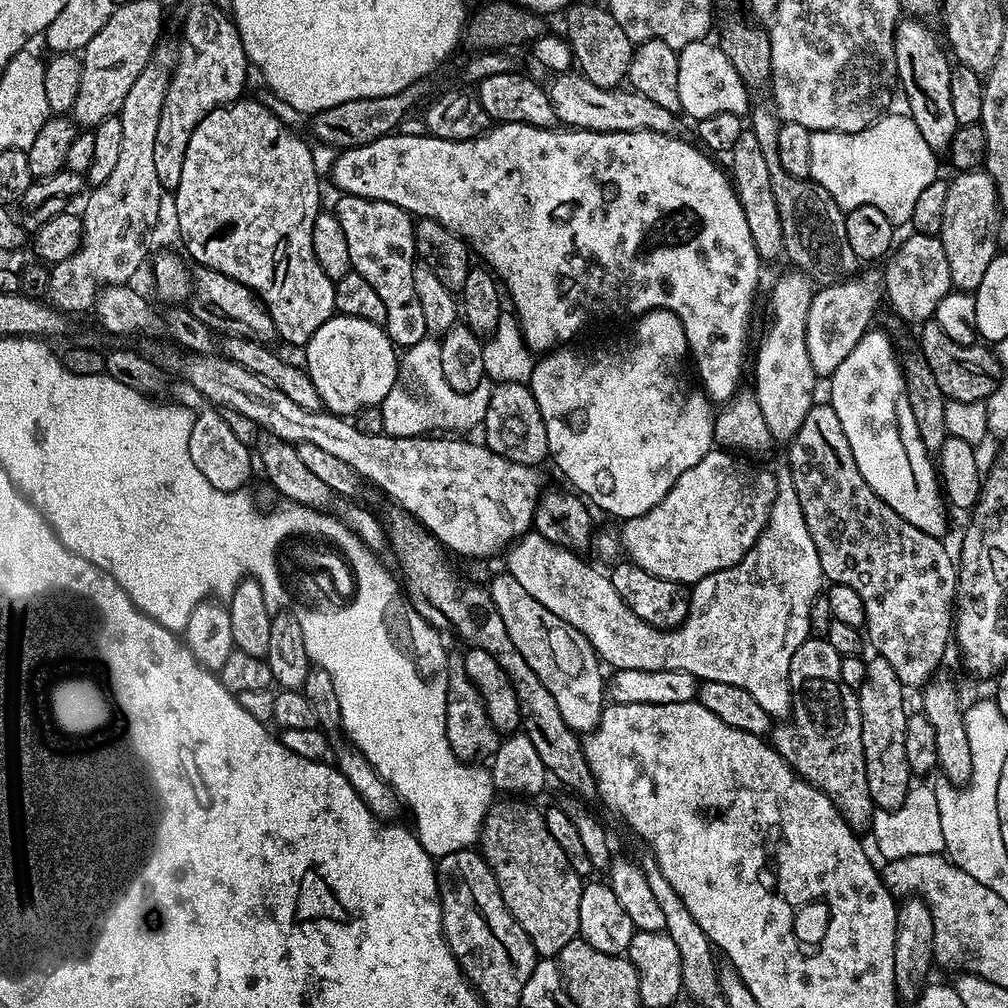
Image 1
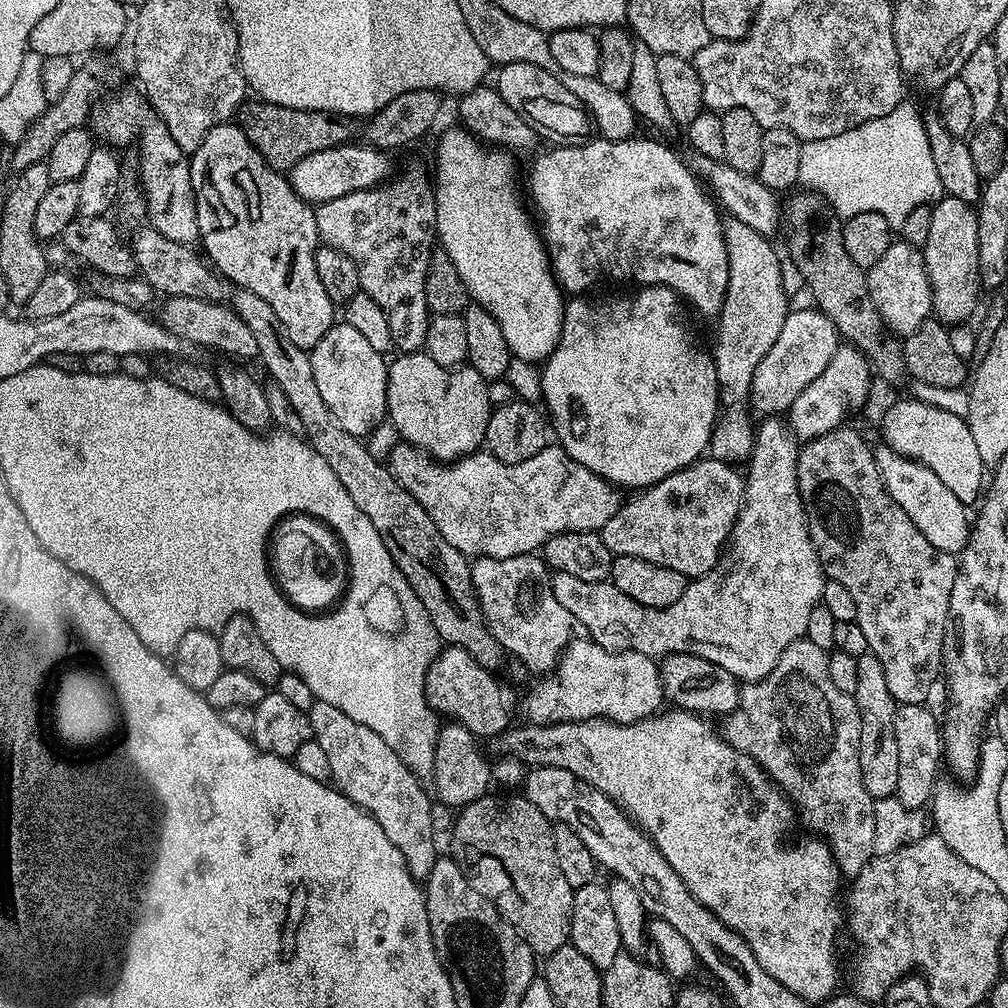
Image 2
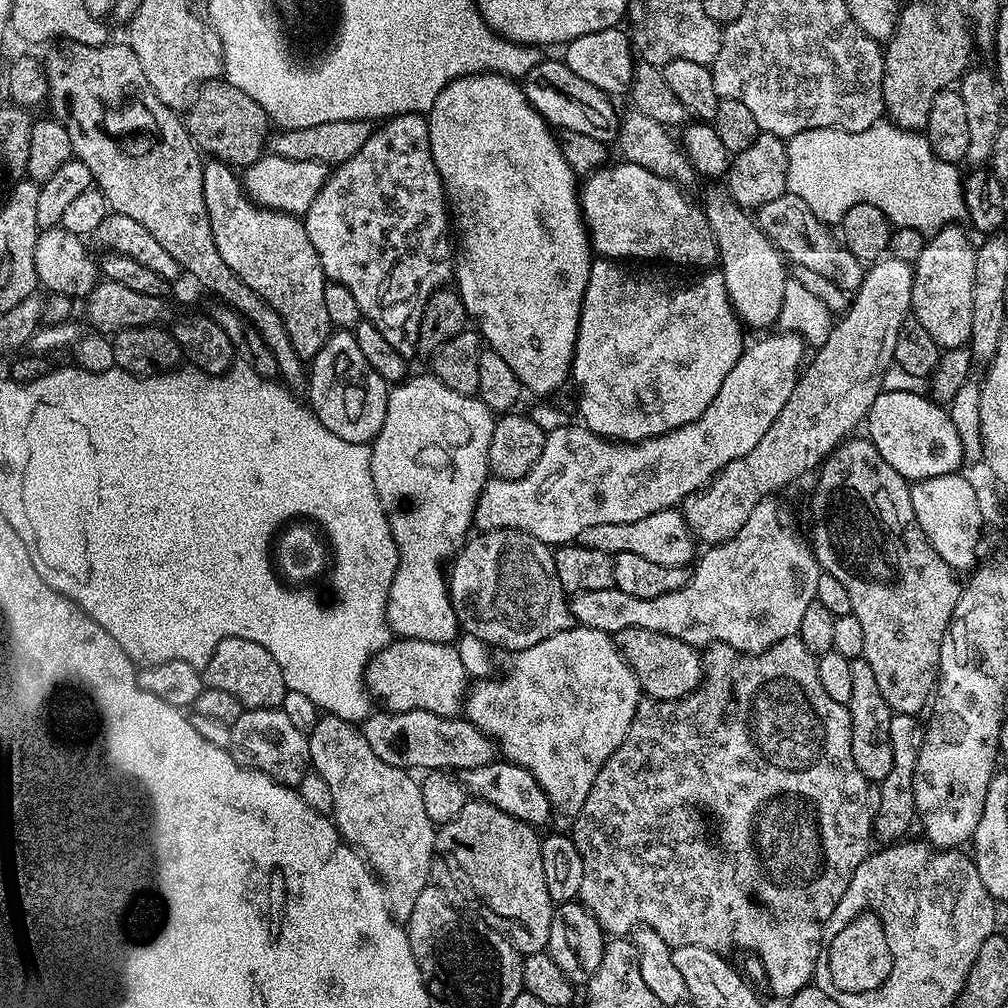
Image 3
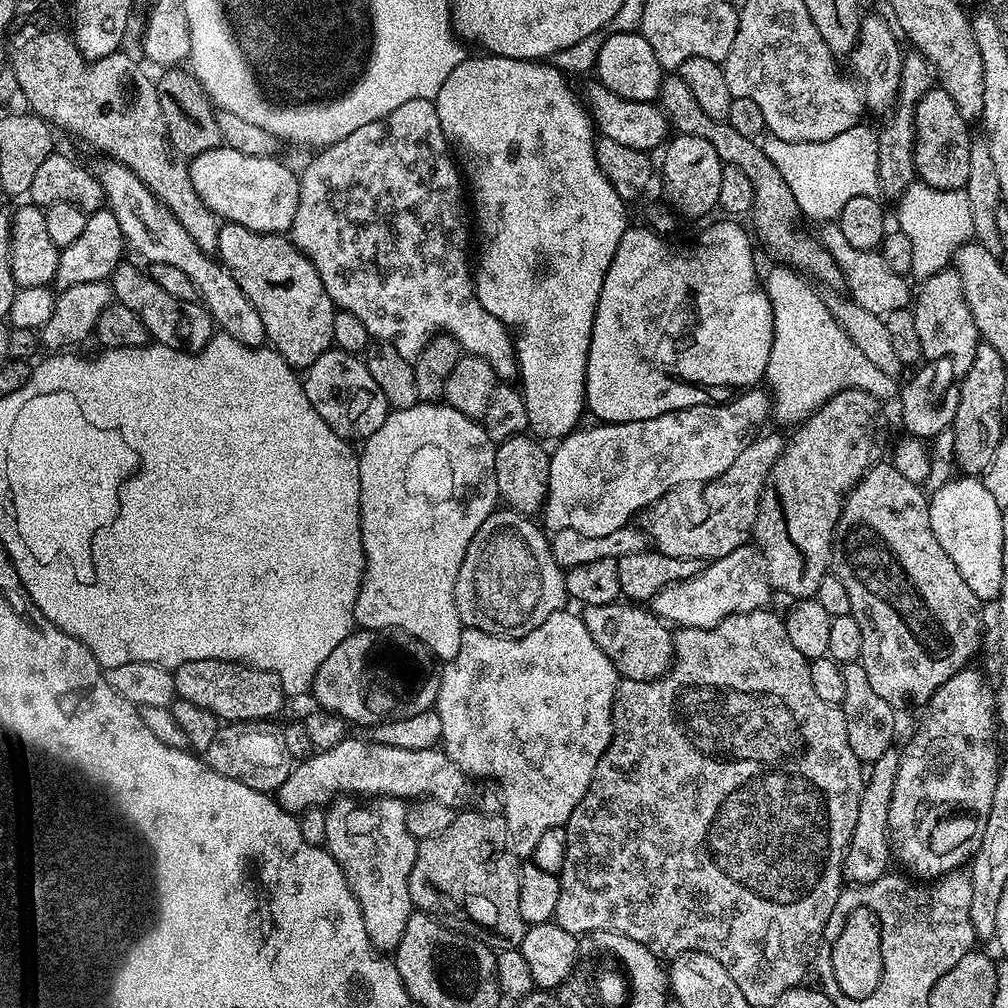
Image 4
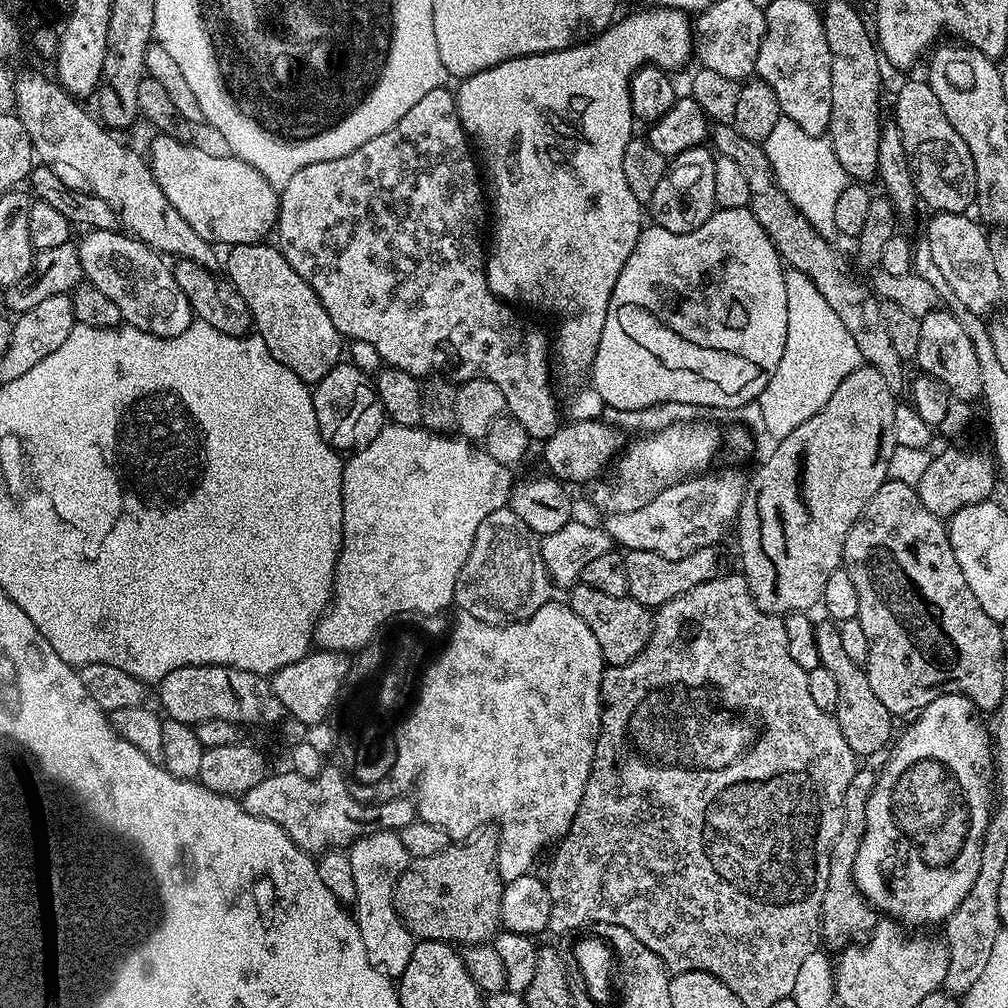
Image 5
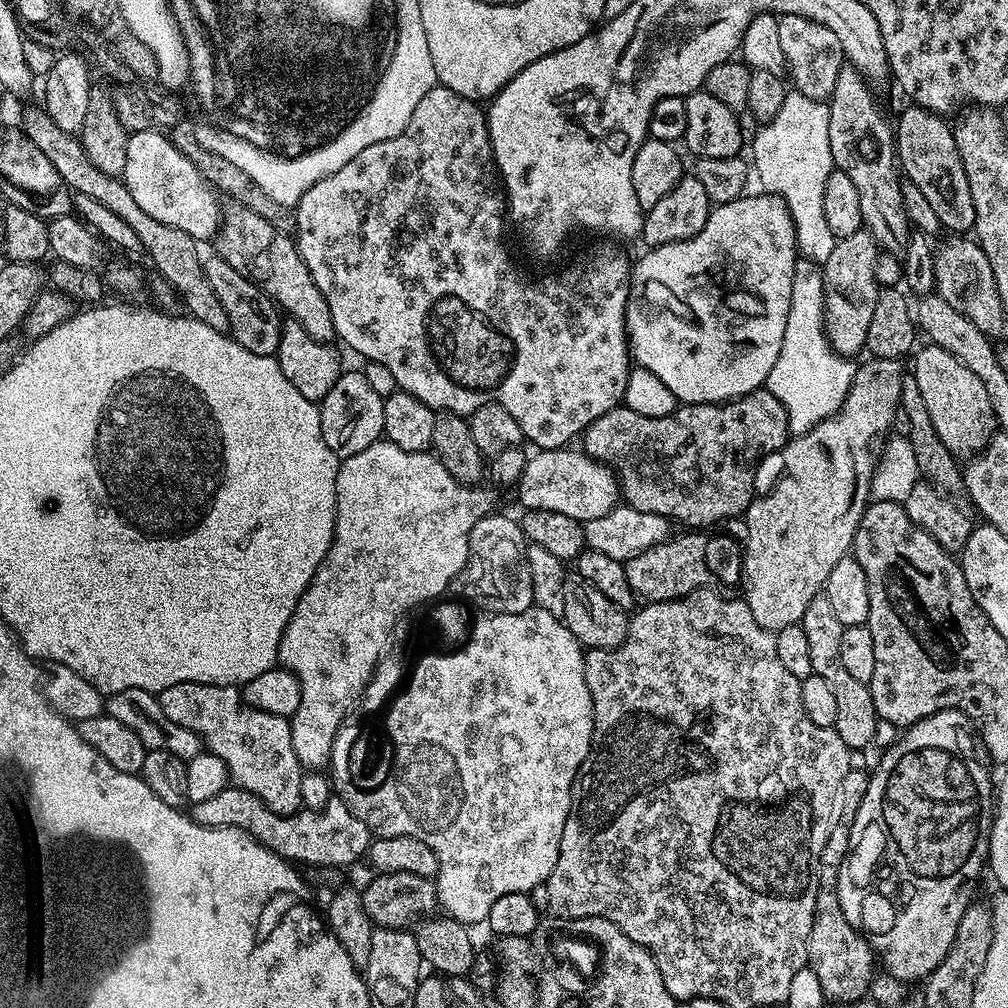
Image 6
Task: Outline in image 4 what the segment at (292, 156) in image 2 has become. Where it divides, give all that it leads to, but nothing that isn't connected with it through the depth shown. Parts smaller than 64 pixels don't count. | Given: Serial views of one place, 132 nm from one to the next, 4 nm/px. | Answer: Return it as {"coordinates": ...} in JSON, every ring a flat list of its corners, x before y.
{"coordinates":[[168,66,163,69,164,72,159,77,155,77,154,83,156,93,158,94,158,106,162,106,162,118,166,122,166,130,168,131,168,141,172,143,172,151,184,158,191,158,202,154,206,150,214,150,221,147,219,122,217,120,218,112,214,107,208,95,204,93,204,88,192,75,191,71,185,70,180,66]]}

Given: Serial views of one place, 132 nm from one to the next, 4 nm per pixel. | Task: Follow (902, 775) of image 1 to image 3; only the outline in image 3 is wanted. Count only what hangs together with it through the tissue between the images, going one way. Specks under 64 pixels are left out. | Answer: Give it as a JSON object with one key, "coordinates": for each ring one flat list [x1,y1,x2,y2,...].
{"coordinates":[[853,660,850,666,850,702,848,713,852,723,852,753,854,766,870,782,879,782,890,774,892,751,890,750,890,718,894,714,892,707,882,698,882,690,878,690,878,682,874,679,874,670,870,670,870,662]]}

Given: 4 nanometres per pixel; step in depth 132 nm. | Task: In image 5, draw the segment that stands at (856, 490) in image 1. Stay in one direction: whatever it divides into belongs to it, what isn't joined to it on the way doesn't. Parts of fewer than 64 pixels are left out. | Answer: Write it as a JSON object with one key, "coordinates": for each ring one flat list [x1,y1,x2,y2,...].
{"coordinates":[[887,479,882,486,878,486,878,494,870,498,866,510,850,526,850,534,846,534,844,543,844,559,842,567,850,574,854,581,854,590,858,590,858,614,856,619,862,622,862,630,866,630,866,642,870,642,870,654,866,671,870,678,870,687,874,689,874,695,886,706,886,710,896,718,908,718,913,714,919,714,936,695,945,696,951,692,958,692,961,696,970,698,970,702,975,704,981,713,995,713,1000,707,1002,698,1006,694,1004,688,1004,636,1000,633,1001,625,978,606,978,598,966,586,966,578,962,578,962,566,958,566,958,558,954,558,954,550,950,546,948,529,945,521,939,516,930,514,926,506,922,506,922,498,918,498,913,485,902,482,901,480]]}

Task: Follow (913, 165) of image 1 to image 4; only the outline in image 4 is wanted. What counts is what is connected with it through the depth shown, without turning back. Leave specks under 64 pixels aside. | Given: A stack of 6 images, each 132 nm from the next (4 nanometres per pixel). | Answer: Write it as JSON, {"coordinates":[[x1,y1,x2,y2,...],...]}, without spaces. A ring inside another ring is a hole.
{"coordinates":[[867,123,855,124,850,130,830,138,826,142,786,142,777,136,765,135,762,147,766,157,774,162,778,171,786,180,794,198,798,196,876,196,880,192,880,179,878,178,878,142,877,129,867,128],[913,182,898,198,896,220,899,231,914,242,914,266,911,270,917,281,930,279,938,272,945,271,953,263,957,249,973,239,970,218,970,198,966,198,963,188,939,192,929,184]]}

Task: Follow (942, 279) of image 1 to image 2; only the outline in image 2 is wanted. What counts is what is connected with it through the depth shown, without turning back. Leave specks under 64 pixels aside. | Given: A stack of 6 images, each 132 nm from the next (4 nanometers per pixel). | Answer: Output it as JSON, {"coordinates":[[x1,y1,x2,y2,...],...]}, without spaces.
{"coordinates":[[901,240,893,241,889,250,882,254,870,269,867,269,867,286,872,300,879,310,880,317,885,322,885,327,899,337,909,336,922,324,929,319,932,312,932,287,929,282,929,275,926,274,924,254,921,249,914,247]]}

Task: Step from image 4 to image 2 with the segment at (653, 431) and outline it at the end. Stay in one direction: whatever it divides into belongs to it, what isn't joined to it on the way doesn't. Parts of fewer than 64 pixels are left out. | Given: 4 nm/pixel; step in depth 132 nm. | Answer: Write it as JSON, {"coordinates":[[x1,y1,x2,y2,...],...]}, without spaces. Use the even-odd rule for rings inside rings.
{"coordinates":[[819,308,789,311,778,340,770,347,766,356,754,372,751,407,760,414,782,414,792,407,794,398,822,374,830,360,842,345,840,332,830,318],[397,442,386,457,386,466,392,471,392,477,424,507,426,514,430,514,430,518,434,518,434,526,438,526,442,538,446,538,446,542,450,542,450,546,454,546,469,558,478,556,489,556,490,558,526,556,543,549,545,542,563,532,595,532,603,524,610,522,610,518,614,518,614,514,619,510,622,503,622,497,616,493,618,488,615,483,609,483,603,477,587,469,586,466,574,462,574,458,570,458,570,454,566,454,563,448,559,446,543,448,538,454,534,454,534,458,526,458,526,462,514,462,513,464,502,462,487,450,477,450,470,456,460,457,459,460,441,463,441,461,433,460,427,452,422,452,420,449,412,447,411,444]]}

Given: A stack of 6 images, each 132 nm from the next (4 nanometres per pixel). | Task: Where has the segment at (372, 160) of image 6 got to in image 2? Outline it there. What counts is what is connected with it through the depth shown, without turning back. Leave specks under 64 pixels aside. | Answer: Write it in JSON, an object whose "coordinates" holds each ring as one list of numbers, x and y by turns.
{"coordinates":[[412,168,397,180,389,178,375,188,315,205,317,237,327,247,342,250,342,254,354,262,360,291,370,294,370,298,382,306,382,314,386,314,386,322,390,322,393,345,404,352,418,348,416,308,428,307,420,293,424,291,428,258,437,239,435,194,429,180,429,173,427,176,422,169]]}

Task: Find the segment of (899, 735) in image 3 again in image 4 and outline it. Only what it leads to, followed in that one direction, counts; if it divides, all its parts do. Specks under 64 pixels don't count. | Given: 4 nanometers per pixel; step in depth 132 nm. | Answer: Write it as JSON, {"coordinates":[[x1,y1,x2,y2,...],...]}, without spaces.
{"coordinates":[[895,747,888,748,882,758,871,761,872,773,867,773,858,802,858,822,854,822,854,834,850,834,850,842,844,855,844,878,849,885,868,884,889,871,890,861,893,859,888,843,890,798,894,798,894,782,898,778,899,765,900,752]]}

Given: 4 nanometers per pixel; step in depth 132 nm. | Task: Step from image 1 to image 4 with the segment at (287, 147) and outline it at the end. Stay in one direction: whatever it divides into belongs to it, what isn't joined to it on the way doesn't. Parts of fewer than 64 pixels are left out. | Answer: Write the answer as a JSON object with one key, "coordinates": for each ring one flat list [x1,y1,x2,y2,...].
{"coordinates":[[221,223,216,247,218,259,230,270,234,282,242,286,242,294,250,298,254,310,258,310,258,318,262,318,264,339,284,361,297,370,306,370,323,352,333,347,334,314,338,311,330,294,326,294,326,286,322,286,322,278,318,278,318,270,300,253,287,235,274,232,255,232,246,226]]}

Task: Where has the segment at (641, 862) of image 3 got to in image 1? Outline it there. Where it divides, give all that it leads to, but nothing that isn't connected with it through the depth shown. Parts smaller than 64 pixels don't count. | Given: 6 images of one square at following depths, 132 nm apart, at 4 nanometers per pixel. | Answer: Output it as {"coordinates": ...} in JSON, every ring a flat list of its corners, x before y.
{"coordinates":[[809,638,802,642,802,646,798,646,798,650,794,650,794,658,790,662,790,670,792,671,792,710,790,713,790,721,792,724,784,724,788,722,780,722,771,729,770,743,782,759,791,766,798,775,804,780,815,786,818,790,822,790,832,799,836,806,837,812,843,816,849,826,853,830,867,829,872,822,874,805,870,798,870,786,866,786,866,758,862,750,862,718,860,717,860,697,857,689,846,686,846,682,842,682,842,662,840,661,838,650,834,650,834,646,830,646,830,642,826,638]]}

